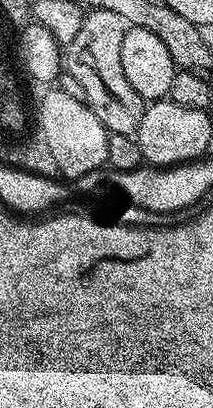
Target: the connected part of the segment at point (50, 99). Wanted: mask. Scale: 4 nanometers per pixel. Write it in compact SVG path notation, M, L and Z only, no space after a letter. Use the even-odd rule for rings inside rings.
M49 89L37 107L37 114L41 117L42 126L45 127L49 147L59 165L62 176L70 181L82 179L87 173L100 171L108 164L109 130L91 113L85 101L75 101L71 93L60 89Z

